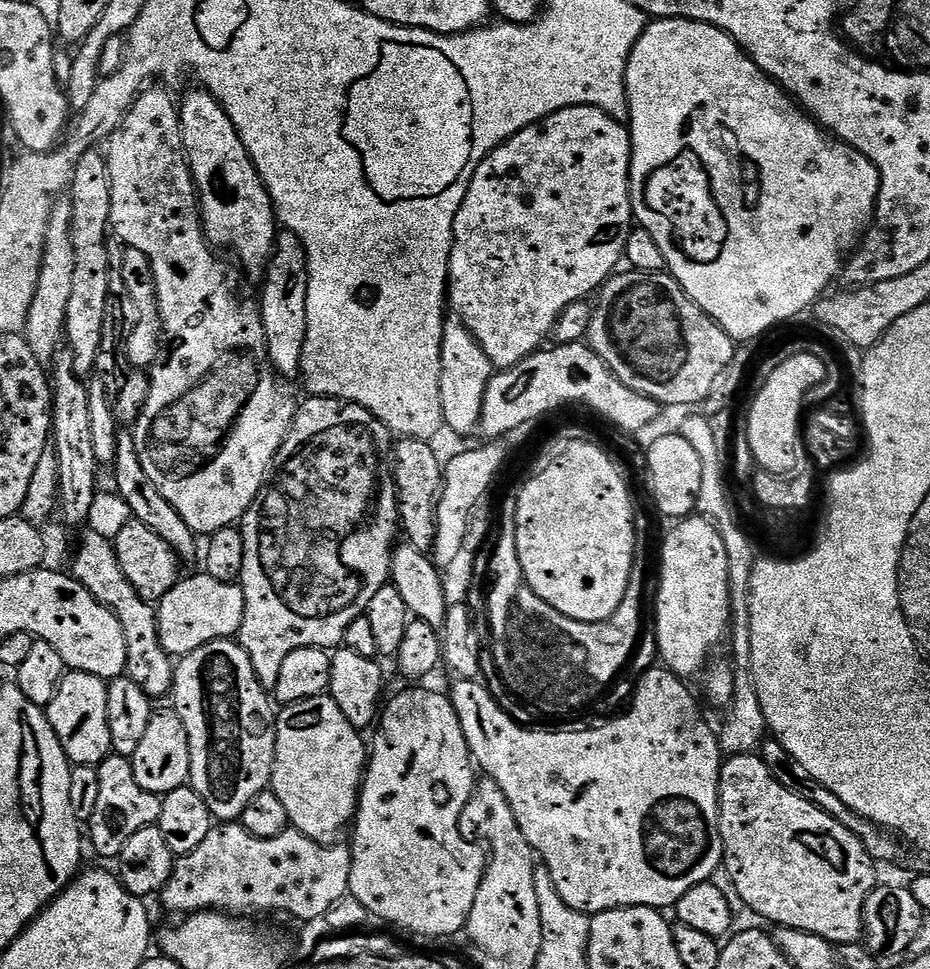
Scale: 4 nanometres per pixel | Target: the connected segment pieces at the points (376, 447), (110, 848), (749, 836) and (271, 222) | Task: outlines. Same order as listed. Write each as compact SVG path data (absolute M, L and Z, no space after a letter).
M309 395L307 399L305 404L303 401L297 407L292 429L284 439L284 445L278 450L270 475L264 481L263 488L260 489L260 493L257 494L256 500L248 508L242 521L246 559L242 561L242 574L238 581L244 595L244 617L238 633L238 643L246 650L250 658L250 666L254 666L254 674L266 690L275 689L278 674L282 671L282 662L286 662L286 658L290 658L294 650L303 648L332 650L343 645L346 626L350 626L350 622L354 622L359 616L365 615L374 594L378 594L378 590L382 590L382 586L389 583L392 575L392 551L396 549L398 537L402 532L396 473L393 461L390 459L394 452L394 438L387 426L378 418L374 418L370 410L357 404L335 400L329 396Z
M109 754L98 765L98 802L94 814L86 822L86 836L92 839L92 848L100 856L119 857L122 846L138 834L138 830L151 828L160 818L161 797L142 790L129 757Z
M729 755L721 763L720 837L724 843L723 867L748 912L757 912L780 928L818 934L837 946L855 944L863 937L866 898L878 884L877 861L846 826L779 784L759 755Z
M196 86L193 87L193 92L188 92L184 96L184 101L181 99L178 104L178 111L180 113L180 129L182 130L182 138L184 139L184 158L187 160L190 170L192 171L192 177L196 183L196 195L200 201L200 220L204 224L204 234L208 238L209 244L212 245L213 249L221 250L225 248L228 252L233 252L234 255L240 259L239 267L246 273L252 280L259 281L261 277L268 271L268 261L272 258L272 249L276 247L276 238L278 235L278 221L276 218L276 210L272 206L272 199L270 194L266 190L266 186L262 182L262 178L258 174L258 170L254 166L254 162L250 158L250 154L246 150L246 146L242 142L242 138L238 134L238 130L234 130L234 122L226 114L226 110L222 107L219 102L208 93L205 88Z

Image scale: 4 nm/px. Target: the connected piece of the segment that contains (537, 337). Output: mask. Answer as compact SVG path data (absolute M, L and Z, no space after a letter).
M570 106L558 110L554 114L550 114L546 118L542 118L536 124L532 124L526 130L522 130L518 134L514 134L502 146L495 148L487 158L478 166L478 170L474 174L474 178L470 182L470 186L466 190L466 198L462 202L462 206L458 210L458 214L454 218L454 230L452 231L452 257L448 263L448 295L447 299L450 301L450 308L455 315L460 317L460 321L466 325L468 329L474 334L477 342L486 350L486 354L490 358L493 369L499 370L502 368L513 368L518 362L522 362L527 356L534 352L539 352L549 343L550 337L555 333L556 323L558 318L566 310L566 306L570 306L579 300L588 300L589 297L597 290L604 287L608 279L621 267L622 261L625 259L624 247L628 241L628 235L632 233L634 227L634 217L632 215L632 188L628 185L630 178L630 166L632 165L632 133L621 121L615 120L610 114L606 114L601 108L594 106Z

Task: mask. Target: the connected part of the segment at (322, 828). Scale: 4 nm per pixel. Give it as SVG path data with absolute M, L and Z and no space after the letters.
M331 695L283 705L276 717L276 753L270 790L286 806L289 825L325 846L353 823L360 802L369 749L358 729L346 722Z

